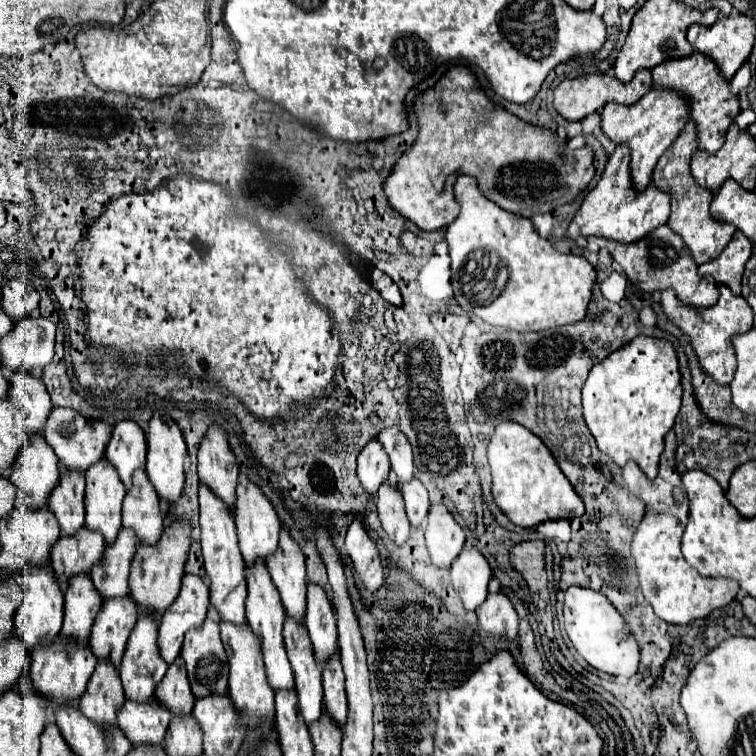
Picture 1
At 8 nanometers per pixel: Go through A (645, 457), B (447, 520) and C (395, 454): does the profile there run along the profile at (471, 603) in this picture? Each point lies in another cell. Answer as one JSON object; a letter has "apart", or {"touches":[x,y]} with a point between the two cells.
{"A":"apart","B":{"touches":[456,556]},"C":"apart"}

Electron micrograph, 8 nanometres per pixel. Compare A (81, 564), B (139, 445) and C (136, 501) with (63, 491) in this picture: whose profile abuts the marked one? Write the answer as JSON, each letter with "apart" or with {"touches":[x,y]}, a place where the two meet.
{"A":{"touches":[73,533]},"B":"apart","C":"apart"}

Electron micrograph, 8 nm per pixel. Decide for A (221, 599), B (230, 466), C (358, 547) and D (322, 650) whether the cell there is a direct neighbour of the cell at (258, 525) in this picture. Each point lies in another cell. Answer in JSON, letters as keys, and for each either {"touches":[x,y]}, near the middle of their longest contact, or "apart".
{"A":{"touches":[237,537]},"B":{"touches":[235,488]},"C":"apart","D":"apart"}

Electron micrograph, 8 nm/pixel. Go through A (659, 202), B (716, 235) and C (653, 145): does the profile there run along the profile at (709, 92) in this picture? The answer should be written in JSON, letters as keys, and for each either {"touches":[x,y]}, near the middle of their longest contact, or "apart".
{"A":"apart","B":{"touches":[696,131]},"C":{"touches":[677,92]}}

